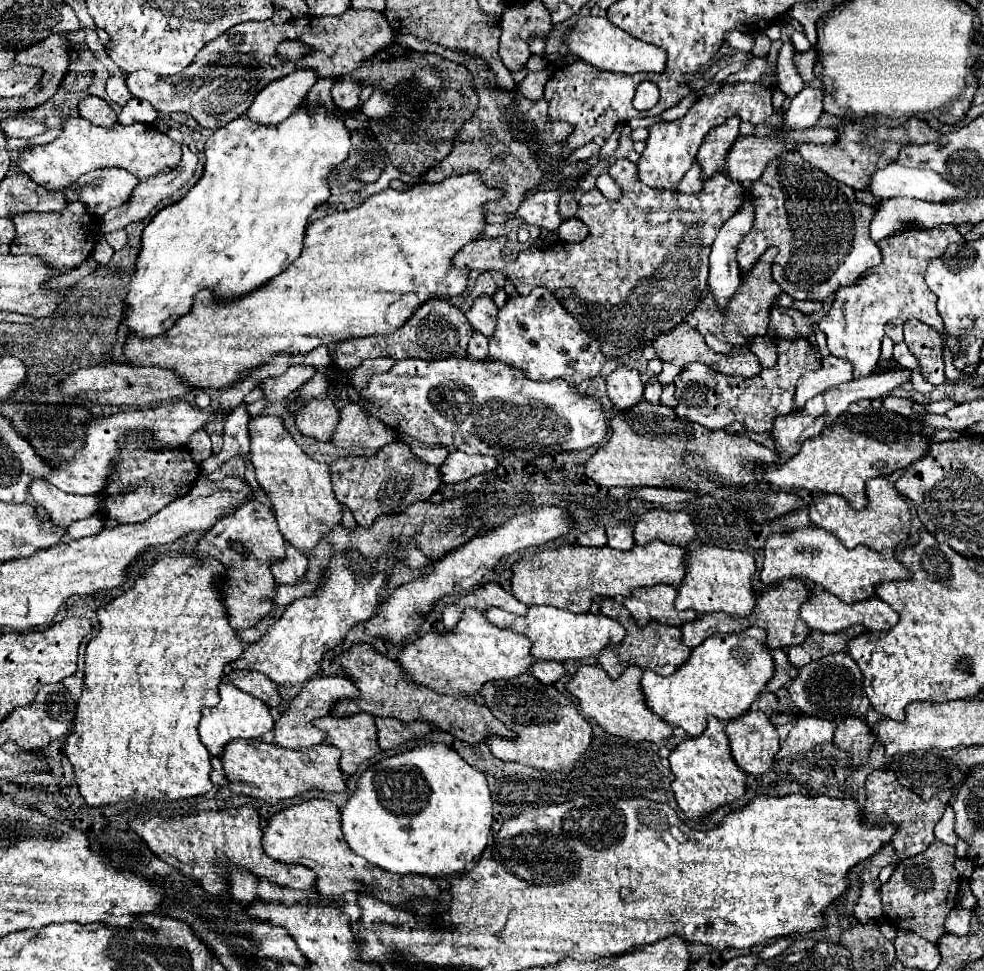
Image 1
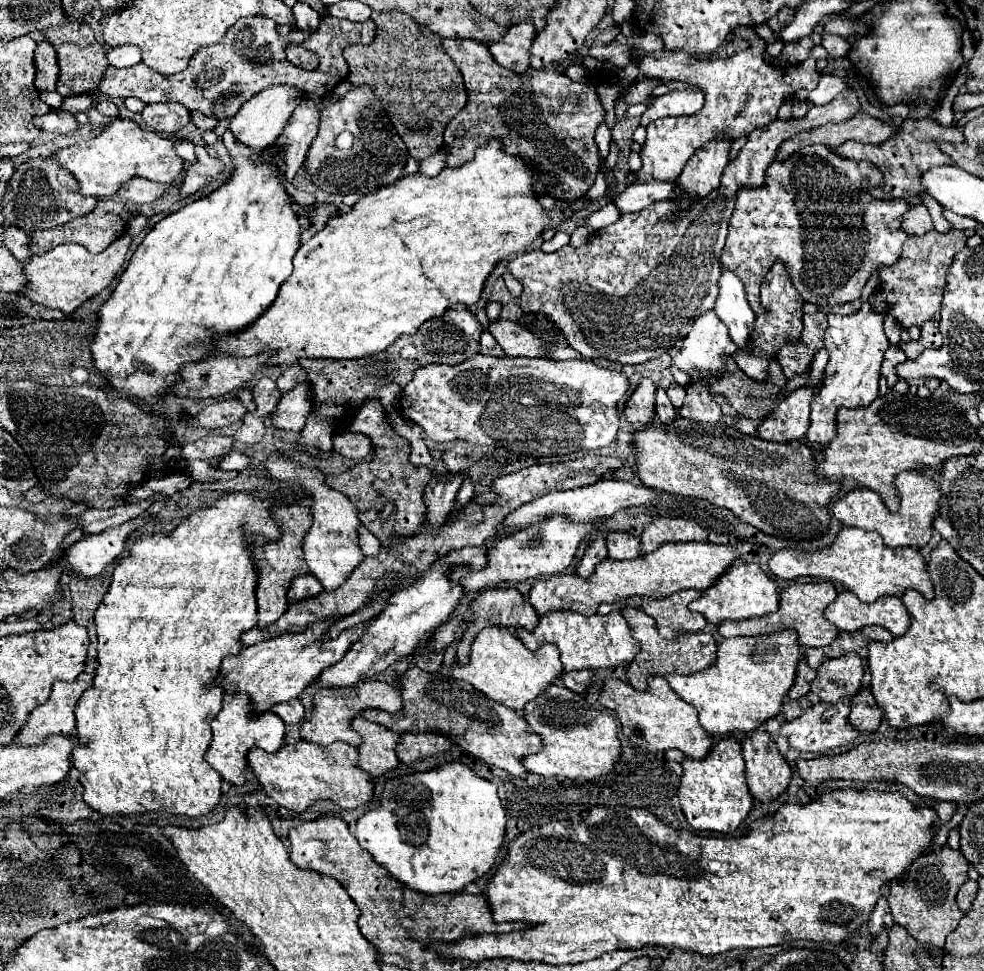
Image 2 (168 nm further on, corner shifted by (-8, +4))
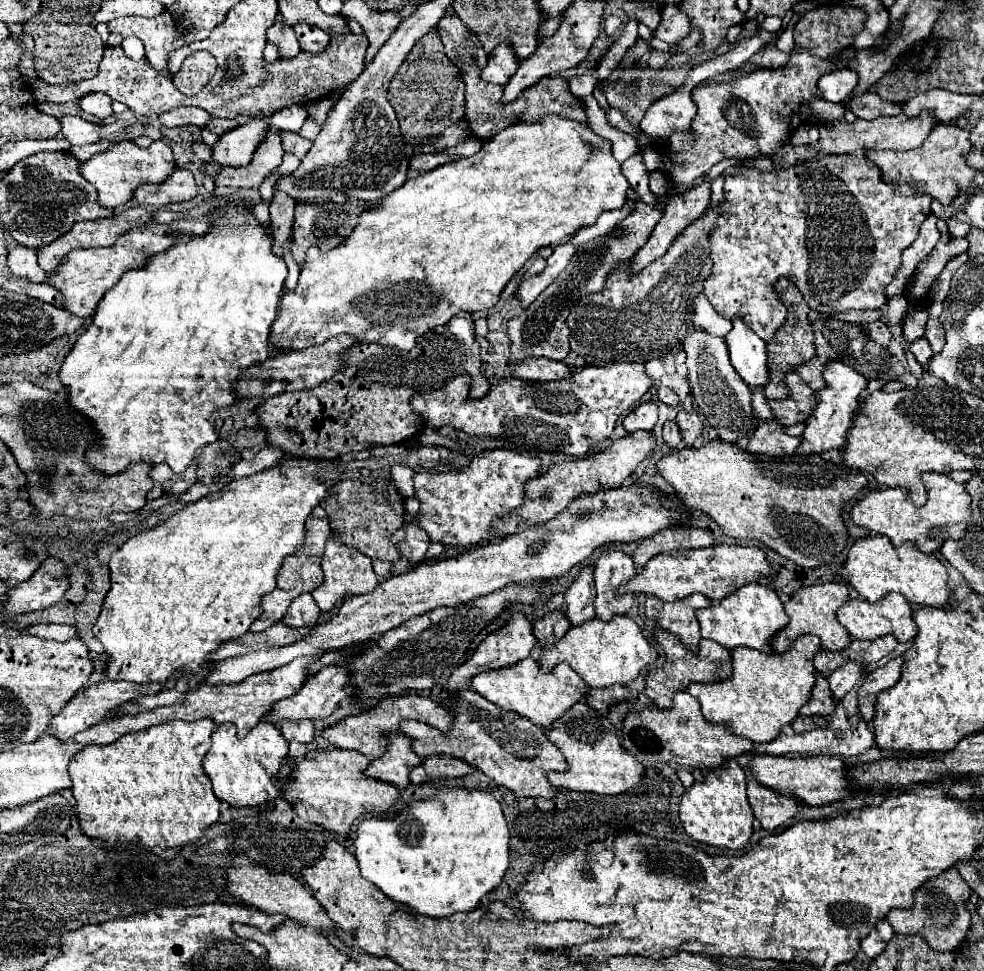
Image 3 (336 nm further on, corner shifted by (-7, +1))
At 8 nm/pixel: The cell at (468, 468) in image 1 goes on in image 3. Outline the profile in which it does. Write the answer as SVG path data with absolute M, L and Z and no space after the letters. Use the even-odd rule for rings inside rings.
M412 522L412 524L402 526L400 530L396 530L396 534L392 536L392 542L394 542L394 546L398 546L400 556L408 558L408 562L412 566L416 566L418 562L424 560L424 554L428 550L430 538L428 538L428 534L422 528L418 528Z

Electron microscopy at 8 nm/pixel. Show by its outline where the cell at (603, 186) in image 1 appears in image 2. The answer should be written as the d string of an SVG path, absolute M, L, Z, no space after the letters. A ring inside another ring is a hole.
M735 27L733 39L743 39L749 47L741 53L735 53L727 59L715 61L699 61L685 51L653 51L645 53L639 49L631 49L631 63L645 77L657 77L665 81L685 81L691 85L699 85L705 93L705 105L699 113L689 116L664 117L647 125L647 141L641 149L641 169L635 175L635 183L649 181L673 181L679 177L679 171L687 165L689 157L705 145L709 139L719 135L727 135L729 139L737 139L741 135L751 133L757 127L771 123L777 117L781 103L791 97L797 89L813 89L817 85L817 55L811 53L797 67L771 67L763 61L763 39L755 35L751 27Z

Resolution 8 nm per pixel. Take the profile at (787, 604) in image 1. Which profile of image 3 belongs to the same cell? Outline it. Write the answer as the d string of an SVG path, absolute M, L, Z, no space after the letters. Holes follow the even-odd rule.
M826 582L826 584L818 584L818 586L806 586L800 588L794 598L790 598L786 602L786 614L790 616L788 626L774 636L774 650L776 652L786 652L790 650L794 638L802 636L802 634L816 634L822 640L822 648L824 650L844 650L846 646L850 646L852 638L850 632L846 628L840 626L838 618L836 618L836 610L848 600L848 586L844 582Z

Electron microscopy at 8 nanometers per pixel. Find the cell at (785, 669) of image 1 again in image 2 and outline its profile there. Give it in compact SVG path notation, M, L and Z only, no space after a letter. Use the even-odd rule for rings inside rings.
M799 659L799 667L797 667L797 673L795 673L795 683L789 691L789 697L791 699L799 699L803 697L807 691L809 691L809 685L811 681L815 679L815 669L811 669L805 659Z

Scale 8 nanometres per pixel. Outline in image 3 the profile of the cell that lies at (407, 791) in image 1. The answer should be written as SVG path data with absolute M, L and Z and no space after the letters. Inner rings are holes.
M438 788L436 798L414 802L394 820L364 820L354 840L354 856L360 874L376 884L388 898L410 906L416 914L444 918L478 908L480 900L502 882L502 876L508 870L508 840L510 830L506 818L490 792Z

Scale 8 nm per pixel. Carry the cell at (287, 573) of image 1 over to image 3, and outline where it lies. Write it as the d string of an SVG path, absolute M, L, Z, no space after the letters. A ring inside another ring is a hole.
M302 594L298 596L292 604L282 622L290 628L302 628L302 626L314 626L318 622L320 610L312 598L312 594Z

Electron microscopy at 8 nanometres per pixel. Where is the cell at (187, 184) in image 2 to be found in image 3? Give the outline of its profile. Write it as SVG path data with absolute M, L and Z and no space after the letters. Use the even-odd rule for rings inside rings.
M270 126L264 142L260 142L254 158L244 168L222 168L216 174L216 186L232 186L232 188L258 188L262 180L282 164L282 134Z

